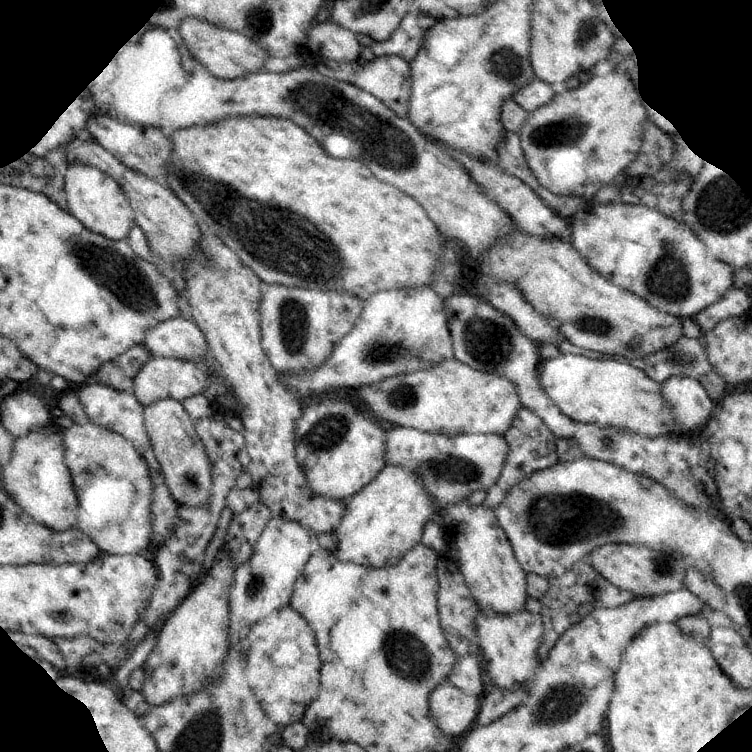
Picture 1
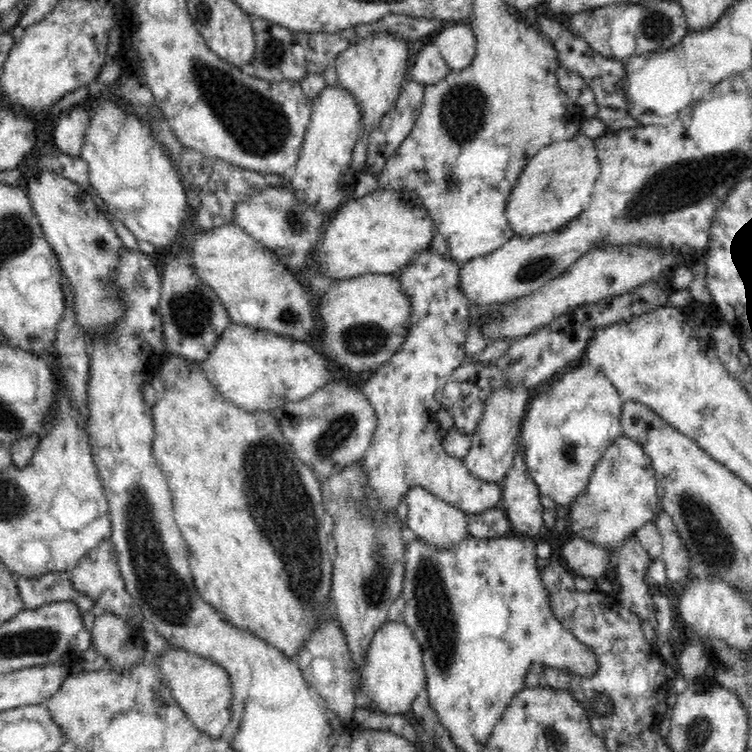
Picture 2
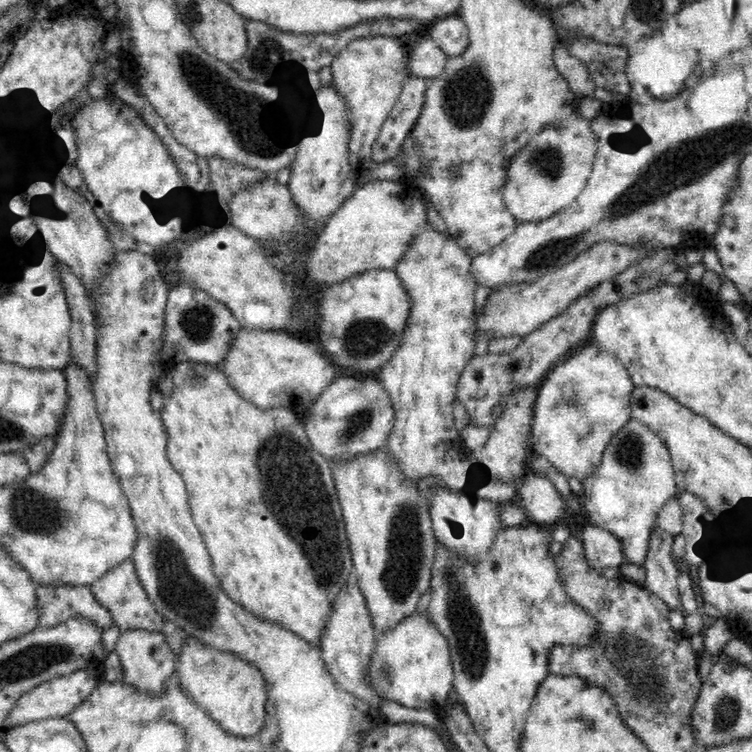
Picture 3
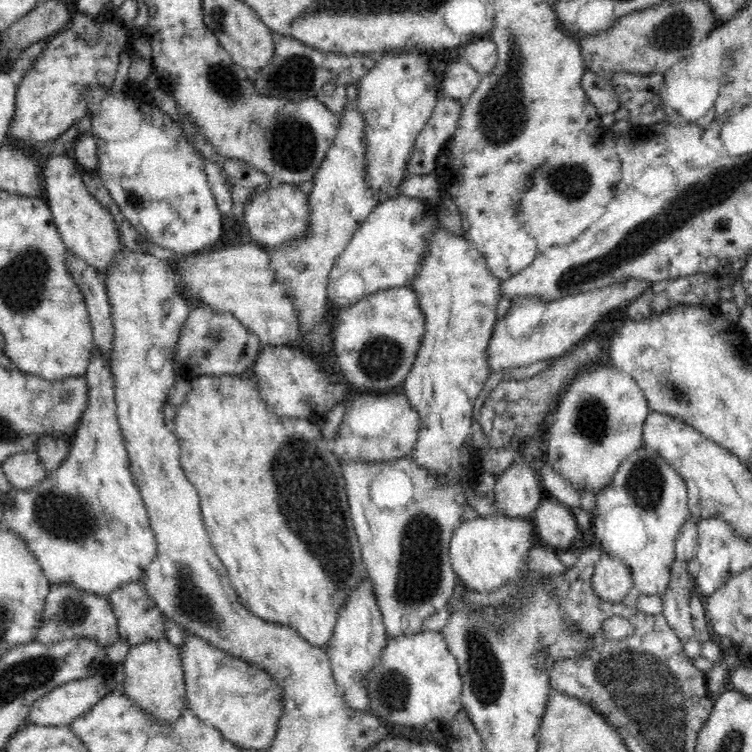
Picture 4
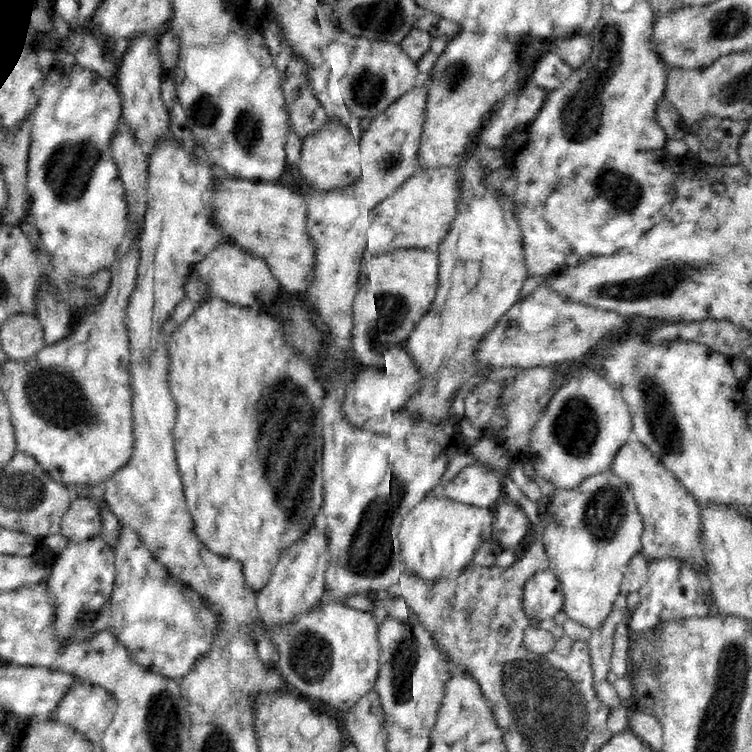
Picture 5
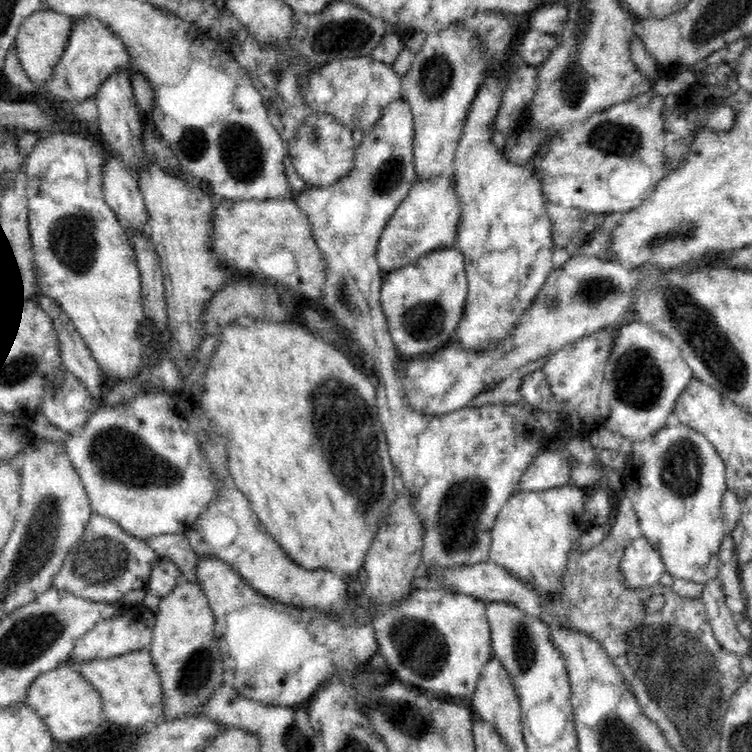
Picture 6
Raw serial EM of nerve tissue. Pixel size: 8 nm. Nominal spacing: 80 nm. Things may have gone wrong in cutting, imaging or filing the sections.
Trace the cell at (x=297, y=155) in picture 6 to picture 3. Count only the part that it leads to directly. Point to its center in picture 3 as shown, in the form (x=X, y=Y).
(x=266, y=211)

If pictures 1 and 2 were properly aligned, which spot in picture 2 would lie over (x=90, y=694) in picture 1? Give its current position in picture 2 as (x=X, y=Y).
(x=726, y=295)

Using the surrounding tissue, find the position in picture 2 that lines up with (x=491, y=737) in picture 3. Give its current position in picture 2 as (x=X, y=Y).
(x=457, y=747)

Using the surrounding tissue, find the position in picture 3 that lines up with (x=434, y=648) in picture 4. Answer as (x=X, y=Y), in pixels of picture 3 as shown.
(x=420, y=629)

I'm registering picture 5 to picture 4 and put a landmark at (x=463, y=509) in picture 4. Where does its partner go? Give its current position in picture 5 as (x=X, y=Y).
(x=428, y=482)

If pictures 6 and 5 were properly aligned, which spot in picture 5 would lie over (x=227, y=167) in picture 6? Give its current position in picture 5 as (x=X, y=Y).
(x=232, y=140)

